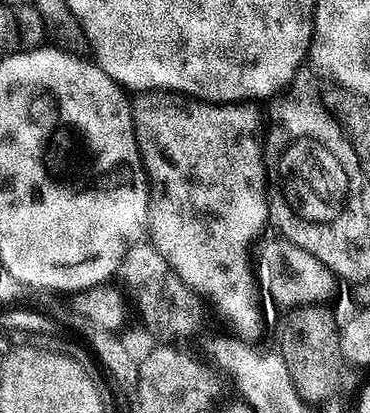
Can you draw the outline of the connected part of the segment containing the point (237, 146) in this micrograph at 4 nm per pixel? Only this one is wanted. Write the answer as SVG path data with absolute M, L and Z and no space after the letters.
M166 89L137 92L131 103L138 147L144 170L148 172L147 232L150 244L160 252L162 259L166 259L179 280L185 281L211 304L213 301L234 324L258 324L258 282L251 262L248 263L246 249L260 225L267 226L270 221L261 141L261 110L259 113L256 110L259 108L252 103L216 105L213 101L197 101L194 97Z

